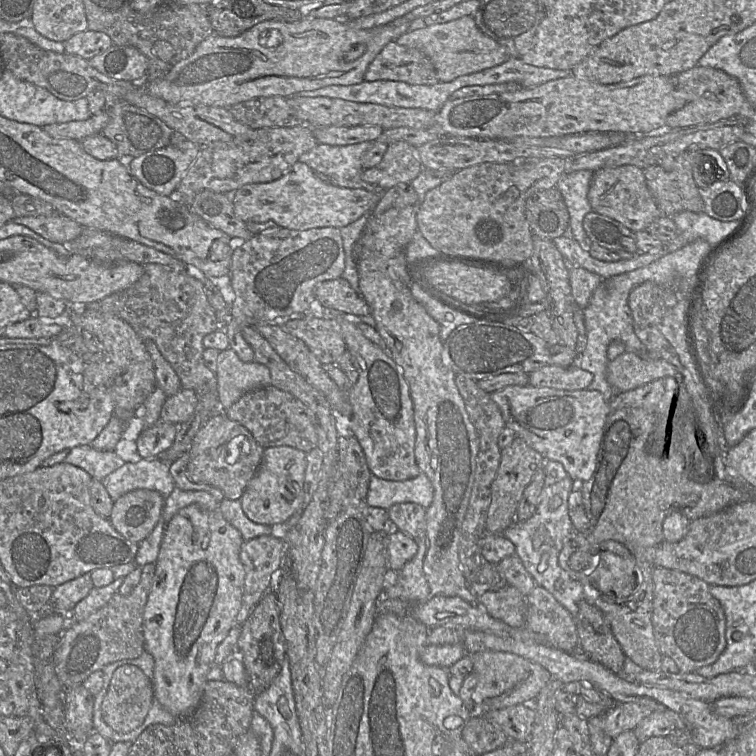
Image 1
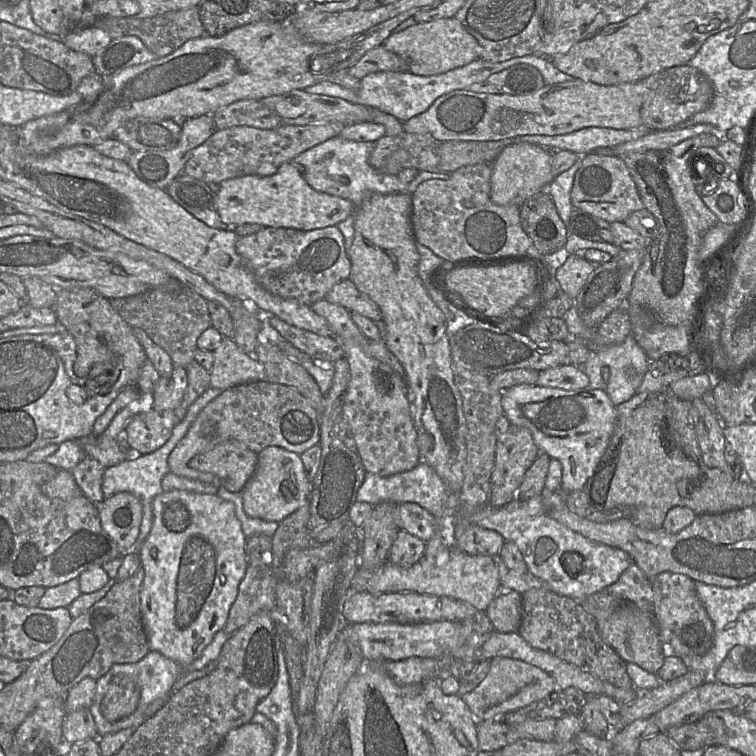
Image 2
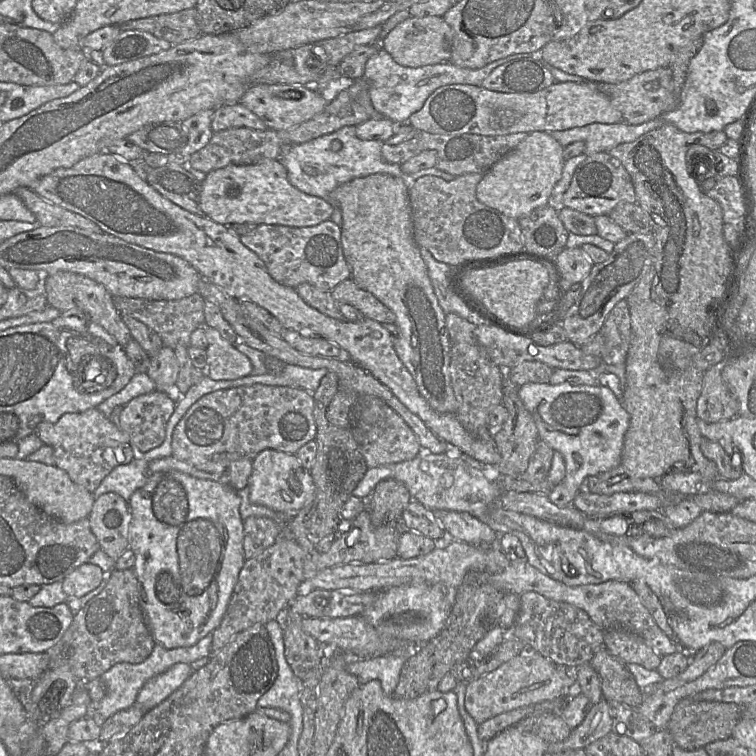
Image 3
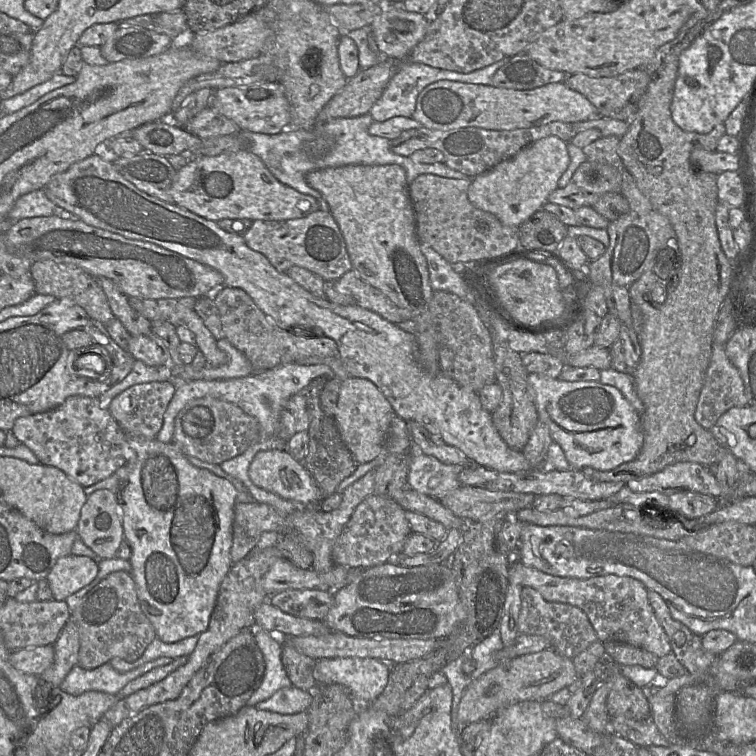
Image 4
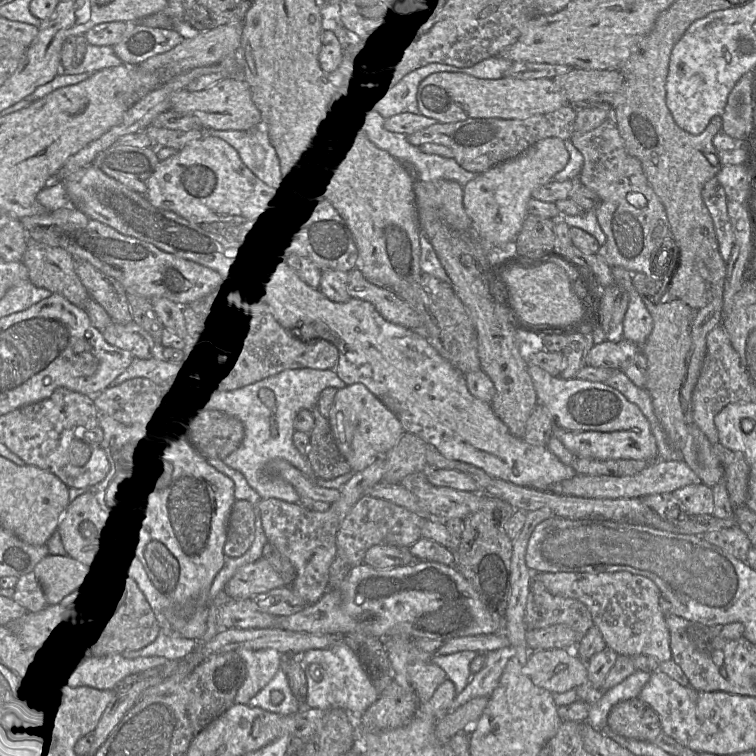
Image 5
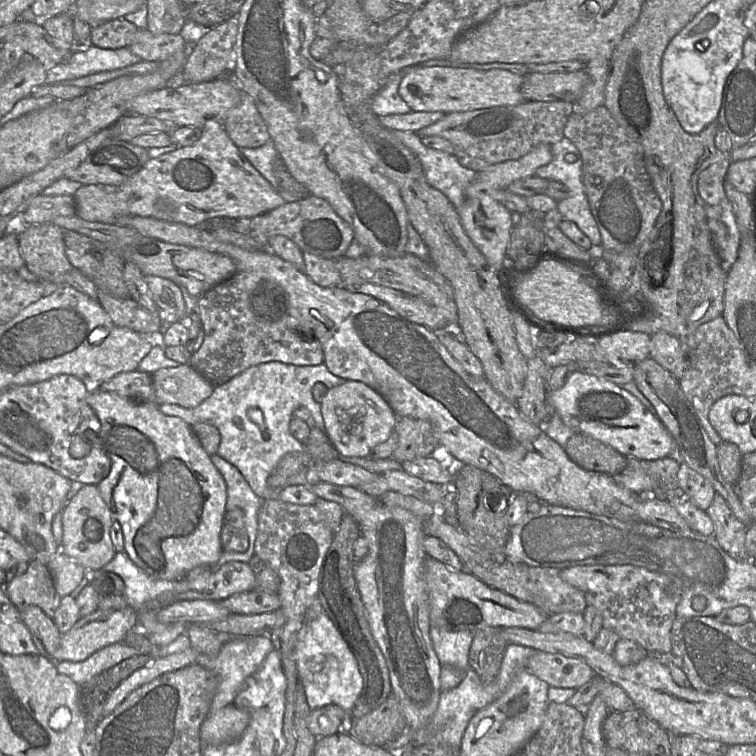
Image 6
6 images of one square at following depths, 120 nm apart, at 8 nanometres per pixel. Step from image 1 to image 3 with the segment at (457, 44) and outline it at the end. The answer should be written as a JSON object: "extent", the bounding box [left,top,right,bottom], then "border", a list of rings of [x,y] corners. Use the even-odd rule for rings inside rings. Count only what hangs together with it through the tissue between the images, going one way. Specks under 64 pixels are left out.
{"extent":[380,16,452,68],"border":[[[441,16],[409,17],[400,22],[380,42],[399,65],[418,68],[427,65],[446,63],[451,58],[452,29]]]}

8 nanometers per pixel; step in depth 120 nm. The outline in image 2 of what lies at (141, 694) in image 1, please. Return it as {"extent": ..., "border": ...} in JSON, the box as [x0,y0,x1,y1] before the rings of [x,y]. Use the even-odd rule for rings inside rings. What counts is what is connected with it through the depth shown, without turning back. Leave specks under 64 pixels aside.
{"extent":[101,674,140,721],"border":[[[119,674],[110,682],[101,703],[101,713],[108,721],[120,720],[136,710],[139,698],[140,686],[132,678]]]}

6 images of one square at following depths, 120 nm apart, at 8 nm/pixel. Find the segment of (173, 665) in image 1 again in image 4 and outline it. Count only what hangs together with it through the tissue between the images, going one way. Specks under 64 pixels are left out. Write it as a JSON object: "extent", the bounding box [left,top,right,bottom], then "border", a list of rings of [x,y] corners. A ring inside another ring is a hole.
{"extent":[113,436,239,643],"border":[[[128,436],[136,462],[127,479],[113,490],[122,512],[124,539],[131,548],[131,575],[143,613],[165,643],[200,635],[209,624],[222,580],[231,569],[232,525],[239,492],[227,479],[194,466],[173,442]]]}

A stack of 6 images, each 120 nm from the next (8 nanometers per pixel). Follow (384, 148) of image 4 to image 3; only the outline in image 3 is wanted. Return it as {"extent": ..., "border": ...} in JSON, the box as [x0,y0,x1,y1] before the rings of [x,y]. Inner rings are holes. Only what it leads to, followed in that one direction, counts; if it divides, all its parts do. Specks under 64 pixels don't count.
{"extent":[279,126,456,226],"border":[[[345,126],[308,142],[285,147],[279,160],[287,169],[288,180],[294,187],[308,195],[322,198],[333,206],[331,220],[339,226],[342,223],[342,214],[339,203],[331,196],[331,193],[338,186],[355,178],[373,174],[388,174],[401,178],[410,190],[415,181],[423,176],[437,176],[447,182],[456,177],[435,167],[423,169],[413,174],[404,173],[400,169],[400,164],[389,163],[383,159],[382,145],[383,142],[379,140],[361,140],[356,135],[356,126]],[[334,140],[339,140],[342,143],[342,148],[337,152],[331,150],[331,143]]]}

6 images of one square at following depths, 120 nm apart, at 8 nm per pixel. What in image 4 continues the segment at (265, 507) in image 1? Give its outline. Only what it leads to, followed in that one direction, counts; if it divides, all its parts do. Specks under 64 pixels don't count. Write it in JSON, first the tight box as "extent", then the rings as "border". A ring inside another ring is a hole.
{"extent":[249,449,323,506],"border":[[[286,449],[267,450],[257,453],[250,464],[249,477],[257,487],[285,500],[297,502],[301,506],[317,505],[323,499],[322,492],[309,471]]]}

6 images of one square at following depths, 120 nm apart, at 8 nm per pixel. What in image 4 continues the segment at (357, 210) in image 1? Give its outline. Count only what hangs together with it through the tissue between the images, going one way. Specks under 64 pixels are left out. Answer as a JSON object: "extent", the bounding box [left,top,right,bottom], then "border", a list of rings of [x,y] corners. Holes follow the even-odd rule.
{"extent":[171,149,320,221],"border":[[[248,149],[217,156],[201,156],[189,160],[179,169],[171,187],[173,203],[207,220],[249,219],[284,221],[303,218],[320,209],[317,199],[281,183],[263,161]]]}

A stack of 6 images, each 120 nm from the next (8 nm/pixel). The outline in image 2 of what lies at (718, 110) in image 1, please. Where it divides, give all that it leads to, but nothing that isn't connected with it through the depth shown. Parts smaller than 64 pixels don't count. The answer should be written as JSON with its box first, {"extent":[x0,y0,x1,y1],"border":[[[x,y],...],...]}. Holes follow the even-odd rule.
{"extent":[635,64,714,130],"border":[[[688,64],[664,69],[635,83],[635,91],[642,97],[640,110],[642,126],[649,130],[678,126],[706,109],[714,95],[710,80],[701,71]]]}

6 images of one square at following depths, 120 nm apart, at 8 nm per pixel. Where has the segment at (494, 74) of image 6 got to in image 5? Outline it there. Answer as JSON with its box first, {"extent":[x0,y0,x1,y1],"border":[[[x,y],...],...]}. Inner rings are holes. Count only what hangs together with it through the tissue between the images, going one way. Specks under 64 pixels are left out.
{"extent":[416,72,568,123],"border":[[[463,72],[430,74],[419,84],[416,100],[419,114],[440,123],[459,122],[469,118],[526,119],[568,105],[566,96],[553,79],[517,79],[508,76],[483,79]]]}

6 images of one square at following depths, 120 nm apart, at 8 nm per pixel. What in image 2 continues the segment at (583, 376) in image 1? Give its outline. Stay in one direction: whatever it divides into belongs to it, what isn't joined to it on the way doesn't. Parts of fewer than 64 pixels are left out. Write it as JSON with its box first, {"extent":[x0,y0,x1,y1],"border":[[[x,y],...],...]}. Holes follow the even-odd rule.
{"extent":[537,364,590,390],"border":[[[563,364],[539,372],[537,385],[559,388],[564,390],[578,390],[588,388],[590,379],[581,369],[573,364]]]}

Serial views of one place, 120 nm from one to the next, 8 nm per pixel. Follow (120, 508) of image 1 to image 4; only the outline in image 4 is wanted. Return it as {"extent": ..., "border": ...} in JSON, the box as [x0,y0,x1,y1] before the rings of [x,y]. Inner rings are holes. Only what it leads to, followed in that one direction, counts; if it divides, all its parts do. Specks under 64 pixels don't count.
{"extent":[76,491,124,559],"border":[[[114,491],[92,492],[82,506],[76,526],[78,538],[102,559],[117,557],[124,540],[122,512]]]}

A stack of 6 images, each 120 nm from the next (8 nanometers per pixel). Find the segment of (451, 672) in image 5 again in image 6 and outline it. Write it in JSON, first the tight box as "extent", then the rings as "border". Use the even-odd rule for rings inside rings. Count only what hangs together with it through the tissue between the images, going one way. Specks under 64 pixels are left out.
{"extent":[431,625,475,671],"border":[[[431,625],[431,641],[441,665],[451,665],[467,671],[469,650],[474,635],[475,632],[470,630],[448,631]]]}

